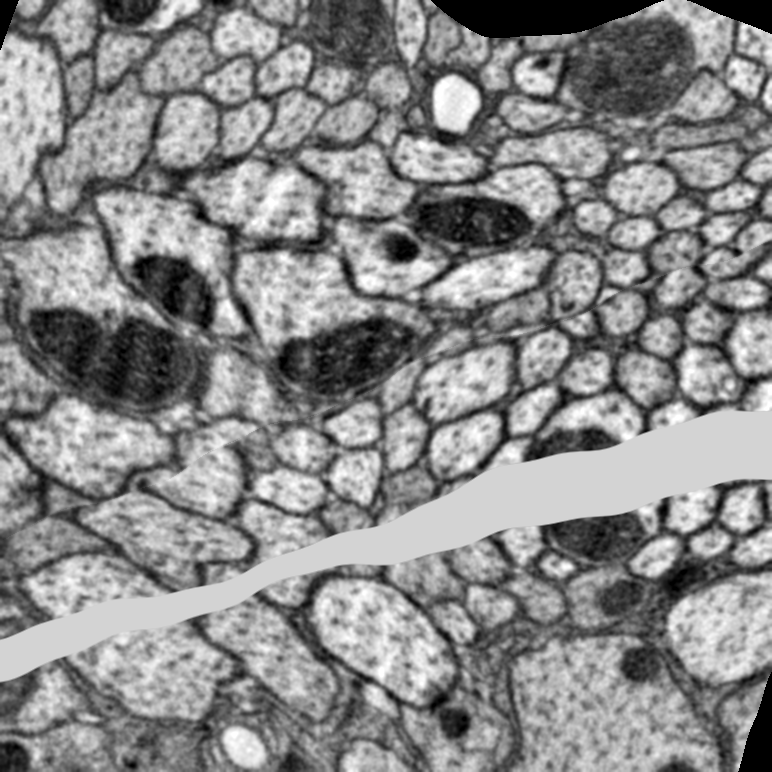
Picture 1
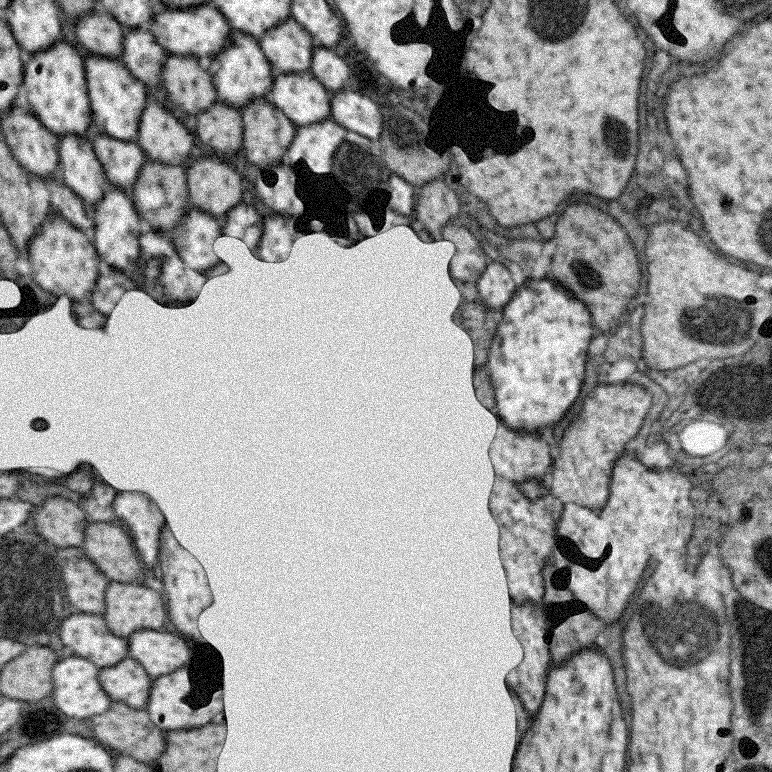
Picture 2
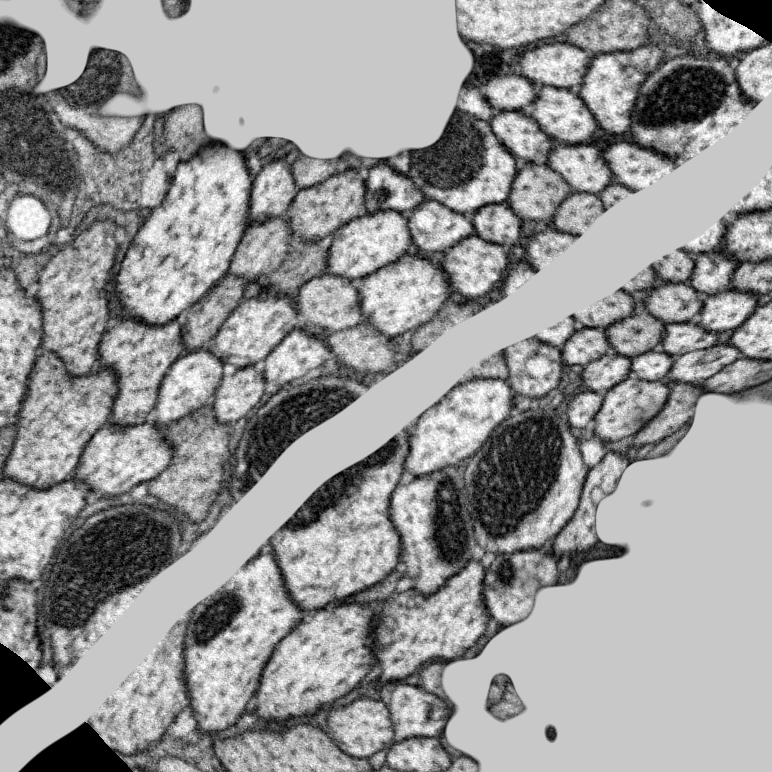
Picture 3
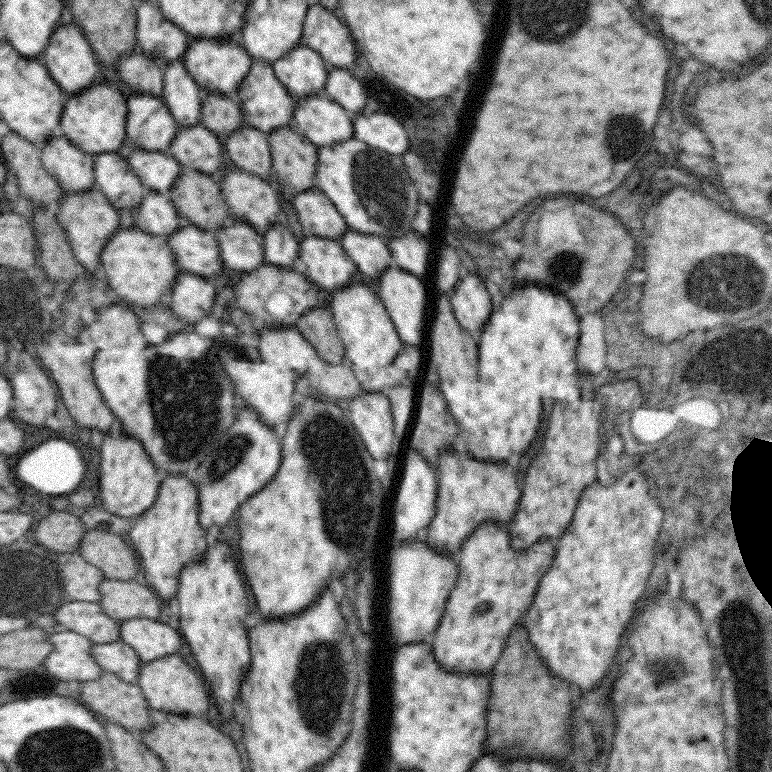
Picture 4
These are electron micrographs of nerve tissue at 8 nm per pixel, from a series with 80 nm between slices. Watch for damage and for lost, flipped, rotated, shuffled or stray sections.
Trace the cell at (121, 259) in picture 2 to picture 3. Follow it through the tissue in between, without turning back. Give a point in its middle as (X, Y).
(605, 373)

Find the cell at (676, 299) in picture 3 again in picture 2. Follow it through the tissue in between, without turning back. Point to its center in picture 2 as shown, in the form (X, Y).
(161, 138)

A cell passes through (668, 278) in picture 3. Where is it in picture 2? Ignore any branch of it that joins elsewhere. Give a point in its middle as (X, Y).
(190, 88)

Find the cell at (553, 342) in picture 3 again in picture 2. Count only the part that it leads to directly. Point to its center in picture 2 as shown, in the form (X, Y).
(242, 232)

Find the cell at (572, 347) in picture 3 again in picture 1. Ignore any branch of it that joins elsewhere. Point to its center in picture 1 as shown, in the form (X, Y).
(622, 268)

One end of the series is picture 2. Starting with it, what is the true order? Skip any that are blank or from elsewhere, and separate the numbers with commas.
2, 1, 4, 3

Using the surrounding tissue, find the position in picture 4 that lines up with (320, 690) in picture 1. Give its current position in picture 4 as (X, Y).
(612, 384)

